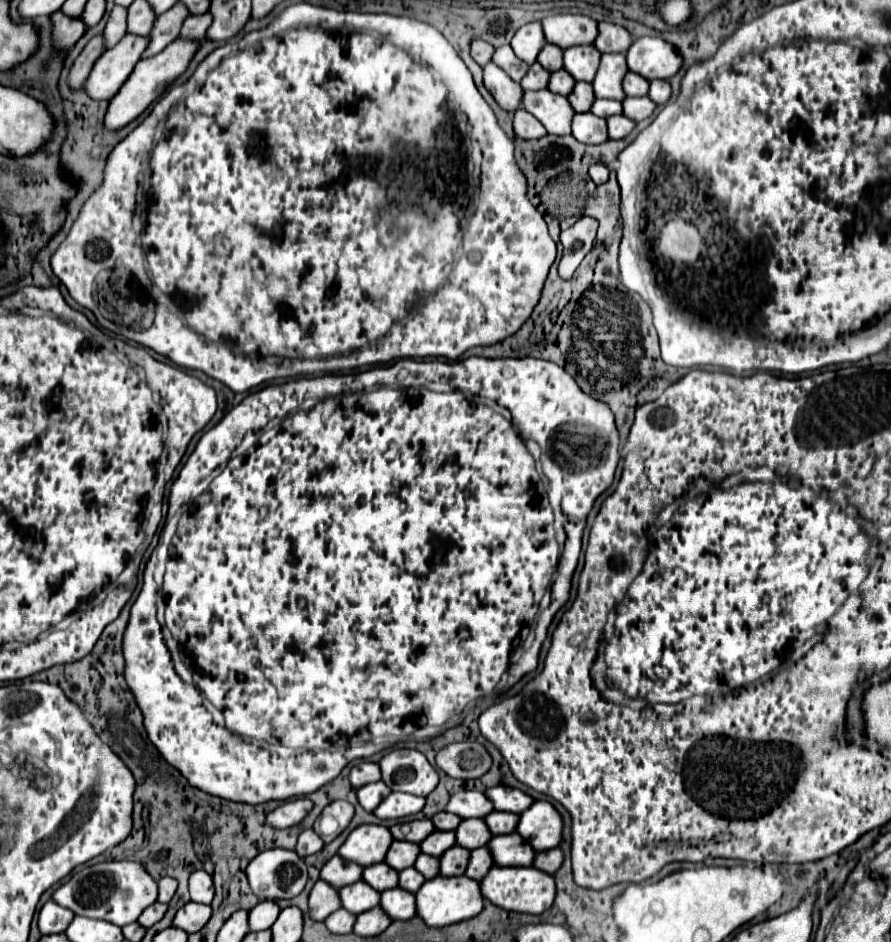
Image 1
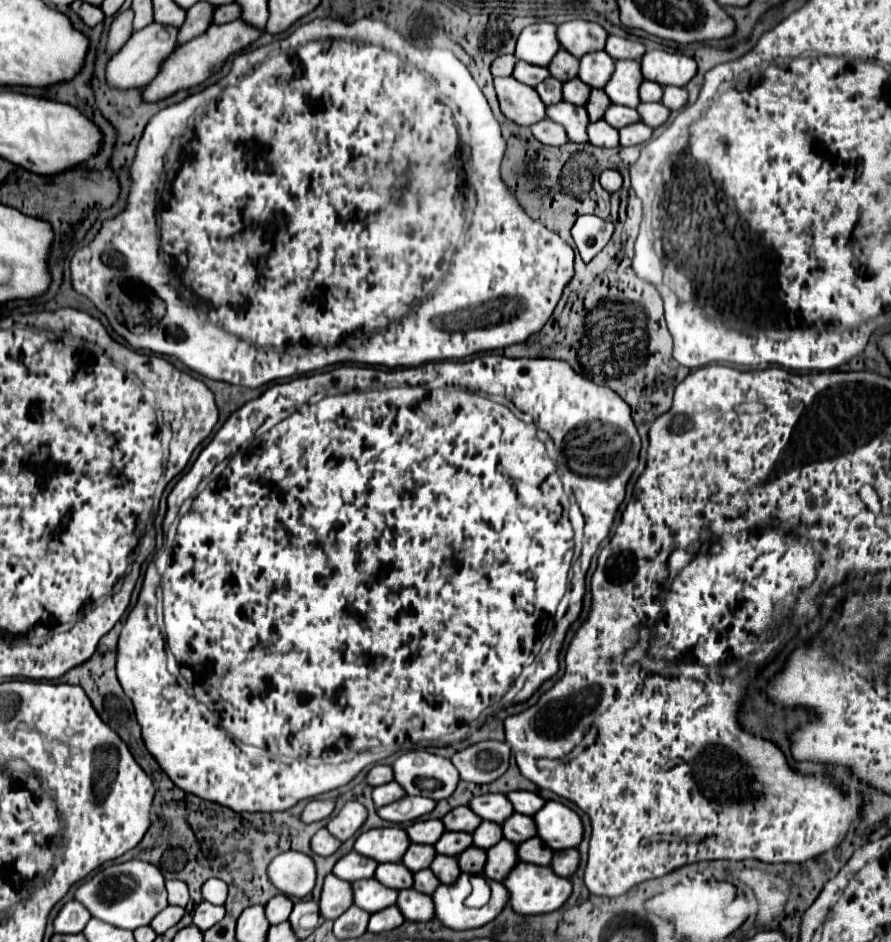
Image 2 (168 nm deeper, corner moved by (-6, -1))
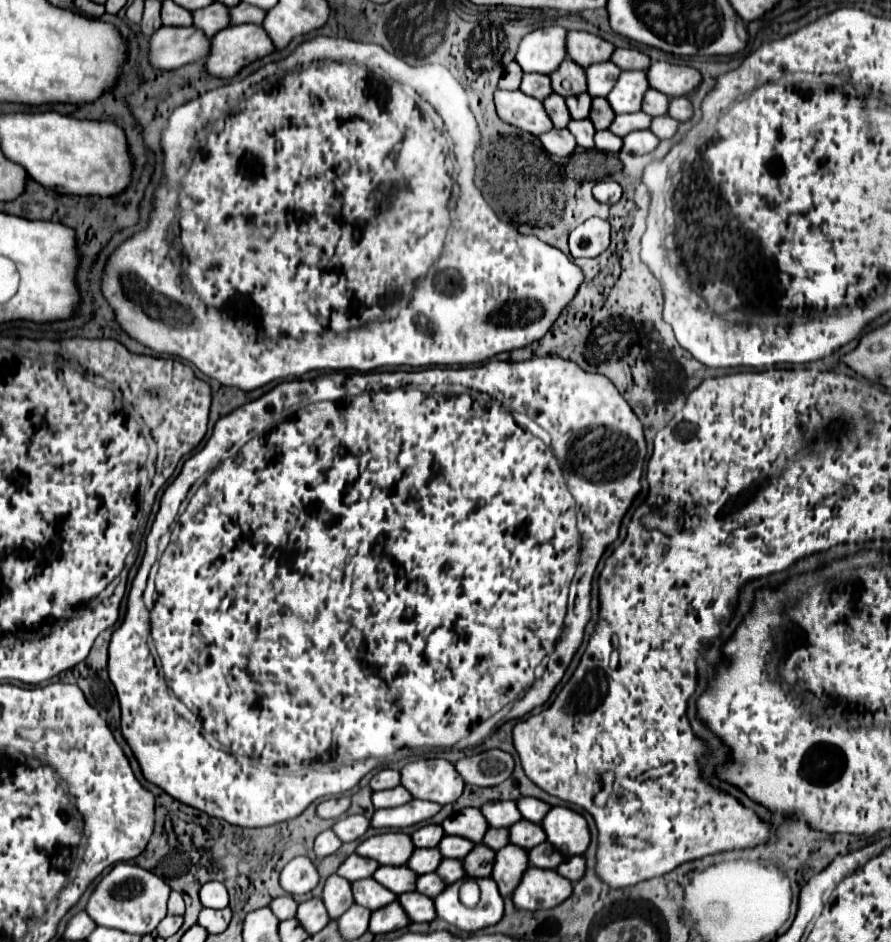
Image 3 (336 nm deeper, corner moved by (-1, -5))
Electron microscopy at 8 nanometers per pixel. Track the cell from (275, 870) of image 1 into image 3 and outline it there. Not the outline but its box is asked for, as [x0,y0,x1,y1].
[280,856,318,894]

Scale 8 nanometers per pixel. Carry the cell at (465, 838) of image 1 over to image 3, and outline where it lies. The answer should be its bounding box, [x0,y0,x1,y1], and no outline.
[482,828,508,850]

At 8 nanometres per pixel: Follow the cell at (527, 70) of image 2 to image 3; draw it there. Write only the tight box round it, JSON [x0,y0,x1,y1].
[520,74,552,100]

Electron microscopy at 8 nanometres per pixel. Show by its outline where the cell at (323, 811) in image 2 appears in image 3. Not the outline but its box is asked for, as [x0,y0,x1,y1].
[316,796,350,818]

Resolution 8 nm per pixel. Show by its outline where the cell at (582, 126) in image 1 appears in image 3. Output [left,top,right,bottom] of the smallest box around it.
[594,130,622,152]

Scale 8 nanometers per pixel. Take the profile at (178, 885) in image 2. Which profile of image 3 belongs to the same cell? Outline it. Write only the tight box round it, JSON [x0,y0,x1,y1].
[168,890,184,914]

